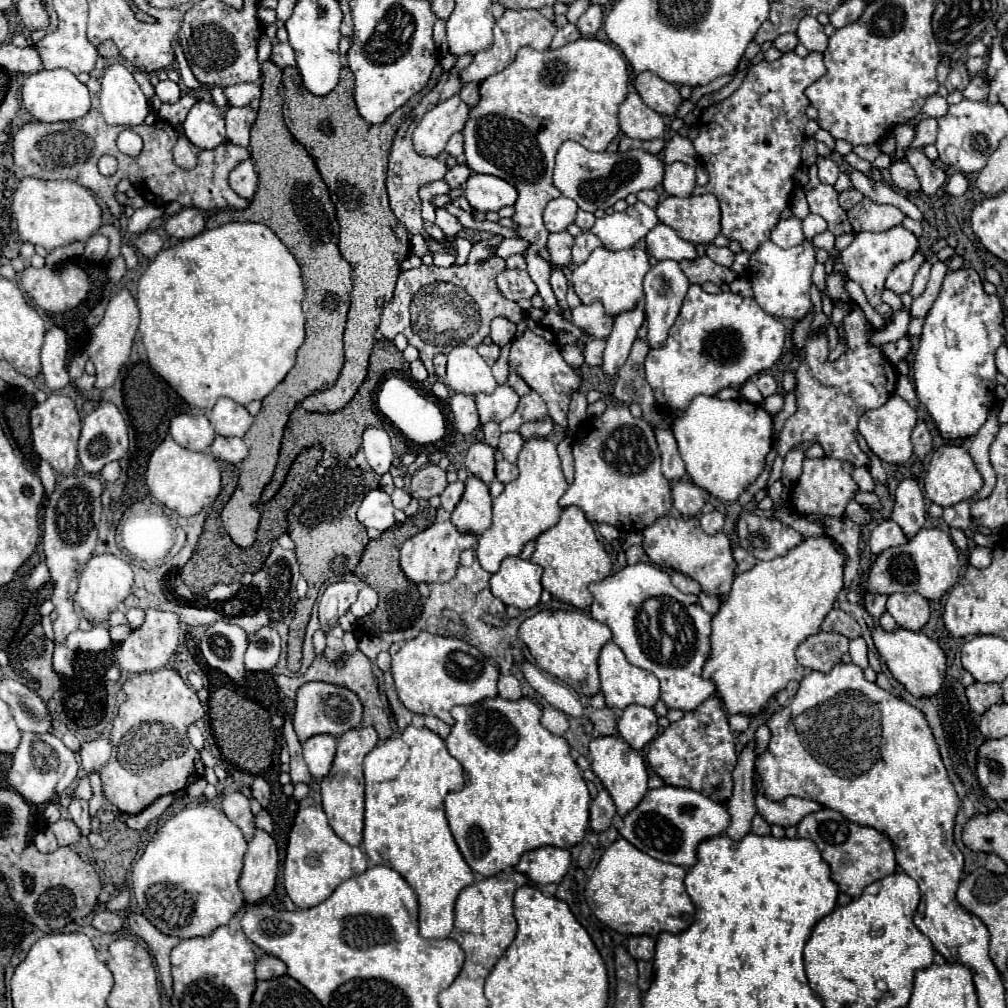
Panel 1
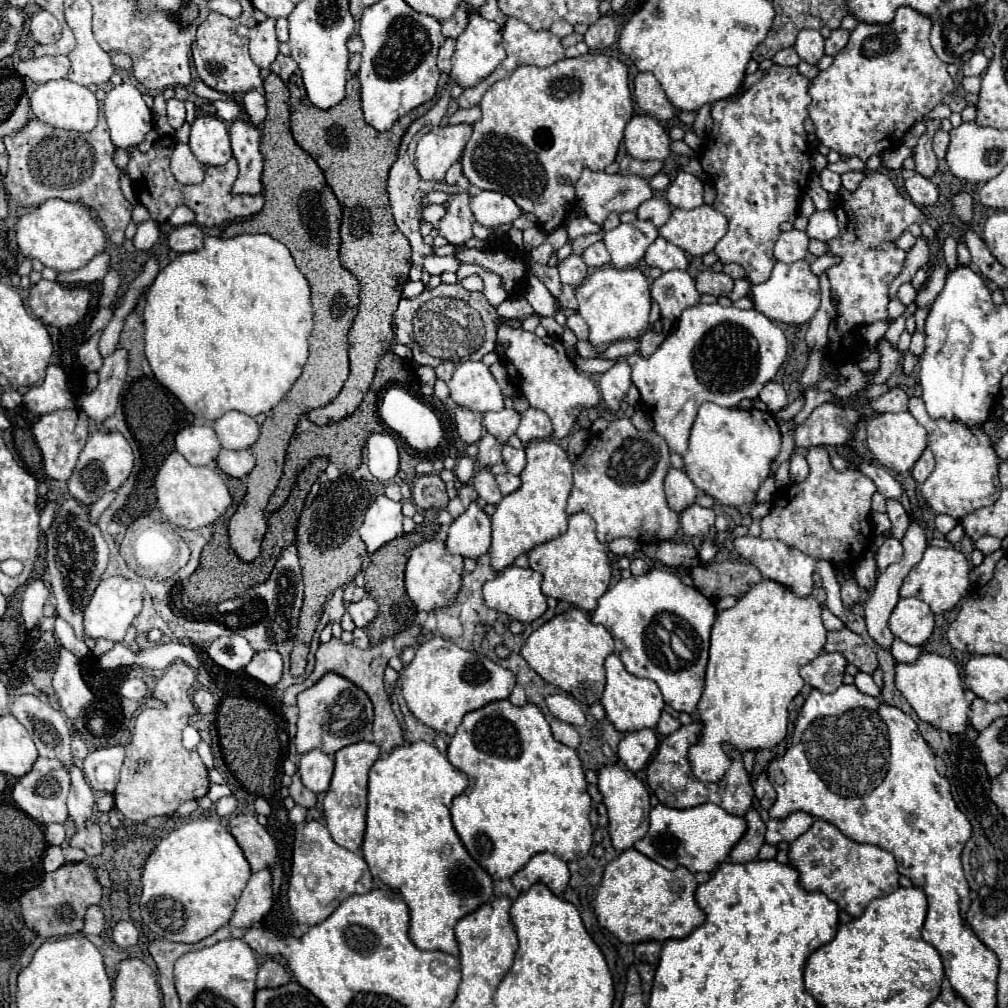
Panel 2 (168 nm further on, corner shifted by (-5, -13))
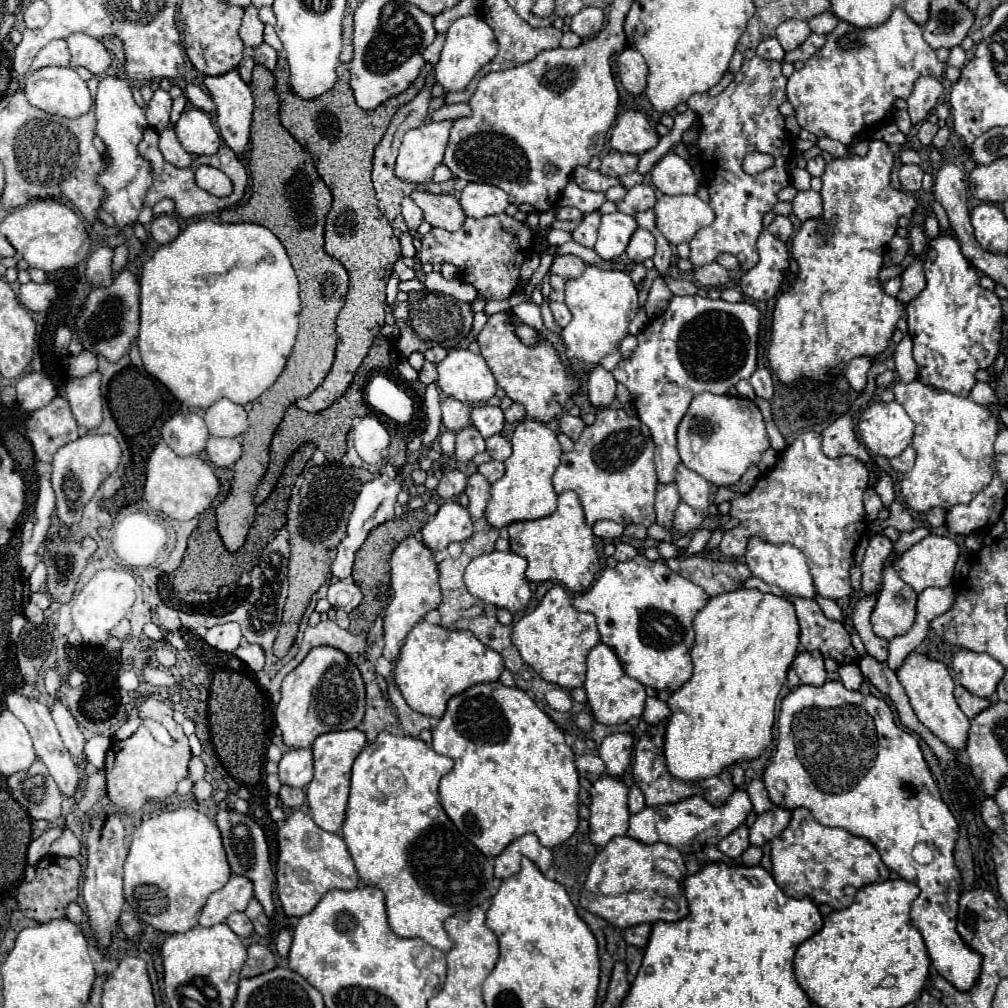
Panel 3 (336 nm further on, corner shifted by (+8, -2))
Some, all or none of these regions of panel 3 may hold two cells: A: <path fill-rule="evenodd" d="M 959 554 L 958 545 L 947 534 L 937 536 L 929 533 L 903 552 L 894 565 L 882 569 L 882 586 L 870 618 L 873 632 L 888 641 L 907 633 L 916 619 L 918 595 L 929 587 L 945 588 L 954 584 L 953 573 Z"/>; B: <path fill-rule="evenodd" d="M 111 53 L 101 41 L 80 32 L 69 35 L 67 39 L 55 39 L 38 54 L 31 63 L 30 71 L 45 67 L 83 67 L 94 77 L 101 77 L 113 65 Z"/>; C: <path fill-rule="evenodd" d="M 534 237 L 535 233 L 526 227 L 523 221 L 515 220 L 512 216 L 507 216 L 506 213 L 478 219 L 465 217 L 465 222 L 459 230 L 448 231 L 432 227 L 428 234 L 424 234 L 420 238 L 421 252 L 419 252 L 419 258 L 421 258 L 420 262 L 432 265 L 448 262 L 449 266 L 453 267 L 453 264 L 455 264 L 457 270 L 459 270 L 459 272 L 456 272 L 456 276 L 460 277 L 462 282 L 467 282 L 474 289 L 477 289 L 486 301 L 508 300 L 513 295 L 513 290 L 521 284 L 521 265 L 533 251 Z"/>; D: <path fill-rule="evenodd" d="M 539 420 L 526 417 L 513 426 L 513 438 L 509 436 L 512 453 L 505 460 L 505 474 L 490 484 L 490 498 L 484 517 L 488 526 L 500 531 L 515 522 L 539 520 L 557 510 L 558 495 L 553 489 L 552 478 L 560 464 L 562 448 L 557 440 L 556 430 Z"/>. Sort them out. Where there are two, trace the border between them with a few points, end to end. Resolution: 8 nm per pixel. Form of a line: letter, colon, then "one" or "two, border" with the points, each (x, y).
A: two, border (893, 565), (892, 568), (896, 573), (918, 594)
B: two, border (66, 39), (69, 53), (70, 66)
C: one
D: one

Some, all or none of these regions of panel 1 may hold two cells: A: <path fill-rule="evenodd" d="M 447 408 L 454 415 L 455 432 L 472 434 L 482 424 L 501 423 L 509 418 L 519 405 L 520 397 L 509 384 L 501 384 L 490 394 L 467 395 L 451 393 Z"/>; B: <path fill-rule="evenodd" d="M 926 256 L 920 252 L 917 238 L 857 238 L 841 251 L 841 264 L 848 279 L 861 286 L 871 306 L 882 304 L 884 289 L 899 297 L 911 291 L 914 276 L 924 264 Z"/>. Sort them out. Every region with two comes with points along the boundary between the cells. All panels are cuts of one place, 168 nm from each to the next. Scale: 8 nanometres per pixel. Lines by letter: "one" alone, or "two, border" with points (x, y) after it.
A: two, border (474, 395), (473, 398), (481, 425)
B: two, border (919, 251), (908, 259), (899, 262), (885, 276), (884, 288)

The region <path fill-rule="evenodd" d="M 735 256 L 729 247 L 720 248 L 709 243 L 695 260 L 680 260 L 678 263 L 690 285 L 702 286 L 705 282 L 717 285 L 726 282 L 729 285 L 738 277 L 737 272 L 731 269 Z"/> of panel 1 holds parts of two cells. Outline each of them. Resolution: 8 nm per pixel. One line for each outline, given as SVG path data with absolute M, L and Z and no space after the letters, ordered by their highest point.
M712 243L704 246L702 254L708 256L713 262L720 264L720 266L728 267L731 267L736 256L736 254L729 250L729 247L720 248L719 246L714 246Z
M699 253L695 260L680 260L681 271L687 276L690 285L702 286L705 282L713 282L717 285L736 280L737 272L728 266L720 266L708 256Z

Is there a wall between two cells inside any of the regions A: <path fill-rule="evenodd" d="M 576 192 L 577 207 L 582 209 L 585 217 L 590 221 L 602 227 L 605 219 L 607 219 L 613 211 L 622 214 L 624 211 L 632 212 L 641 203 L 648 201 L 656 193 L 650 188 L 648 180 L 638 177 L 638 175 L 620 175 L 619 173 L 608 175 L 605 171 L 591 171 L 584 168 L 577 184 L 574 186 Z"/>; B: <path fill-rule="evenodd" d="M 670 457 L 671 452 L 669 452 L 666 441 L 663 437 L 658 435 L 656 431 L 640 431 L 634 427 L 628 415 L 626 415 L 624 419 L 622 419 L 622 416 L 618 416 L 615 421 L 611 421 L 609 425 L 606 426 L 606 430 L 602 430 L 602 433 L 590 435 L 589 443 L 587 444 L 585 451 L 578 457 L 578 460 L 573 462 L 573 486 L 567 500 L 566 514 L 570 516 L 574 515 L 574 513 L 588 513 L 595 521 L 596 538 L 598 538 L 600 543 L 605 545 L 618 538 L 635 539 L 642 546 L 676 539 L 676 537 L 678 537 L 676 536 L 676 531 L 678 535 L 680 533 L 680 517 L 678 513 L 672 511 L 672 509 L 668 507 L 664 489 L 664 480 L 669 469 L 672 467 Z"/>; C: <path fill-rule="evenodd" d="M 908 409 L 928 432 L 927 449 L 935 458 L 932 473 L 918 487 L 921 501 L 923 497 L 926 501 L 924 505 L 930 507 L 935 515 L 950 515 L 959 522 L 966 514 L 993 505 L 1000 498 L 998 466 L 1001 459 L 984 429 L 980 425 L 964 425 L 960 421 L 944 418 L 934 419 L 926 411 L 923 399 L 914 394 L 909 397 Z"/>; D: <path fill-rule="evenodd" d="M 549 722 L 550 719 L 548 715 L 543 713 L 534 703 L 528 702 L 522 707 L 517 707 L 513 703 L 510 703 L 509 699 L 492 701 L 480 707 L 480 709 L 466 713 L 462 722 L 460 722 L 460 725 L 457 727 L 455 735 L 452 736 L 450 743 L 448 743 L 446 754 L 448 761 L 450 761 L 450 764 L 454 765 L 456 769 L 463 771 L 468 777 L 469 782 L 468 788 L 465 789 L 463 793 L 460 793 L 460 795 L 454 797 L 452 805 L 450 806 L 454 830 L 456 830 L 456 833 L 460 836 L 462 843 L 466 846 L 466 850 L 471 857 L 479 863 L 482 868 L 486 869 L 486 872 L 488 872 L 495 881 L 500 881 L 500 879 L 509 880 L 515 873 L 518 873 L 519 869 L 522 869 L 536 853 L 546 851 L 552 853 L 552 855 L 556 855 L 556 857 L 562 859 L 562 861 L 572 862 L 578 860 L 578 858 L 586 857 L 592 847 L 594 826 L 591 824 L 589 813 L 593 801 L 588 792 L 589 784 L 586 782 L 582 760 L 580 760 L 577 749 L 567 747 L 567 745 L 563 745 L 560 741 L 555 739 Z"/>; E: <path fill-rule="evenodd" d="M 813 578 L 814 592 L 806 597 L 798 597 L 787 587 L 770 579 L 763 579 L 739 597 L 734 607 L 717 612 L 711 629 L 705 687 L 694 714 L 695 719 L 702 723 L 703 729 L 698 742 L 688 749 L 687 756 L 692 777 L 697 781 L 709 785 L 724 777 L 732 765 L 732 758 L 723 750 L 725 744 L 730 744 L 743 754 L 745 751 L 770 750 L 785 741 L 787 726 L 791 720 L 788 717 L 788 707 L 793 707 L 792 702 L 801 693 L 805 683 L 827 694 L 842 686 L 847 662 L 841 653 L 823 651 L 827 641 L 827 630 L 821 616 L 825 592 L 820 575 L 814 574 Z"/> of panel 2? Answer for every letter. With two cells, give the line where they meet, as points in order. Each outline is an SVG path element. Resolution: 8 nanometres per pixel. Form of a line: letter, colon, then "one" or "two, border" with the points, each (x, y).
A: one
B: one
C: one
D: one
E: two, border (823, 652), (820, 652), (799, 669), (798, 672), (805, 682)

